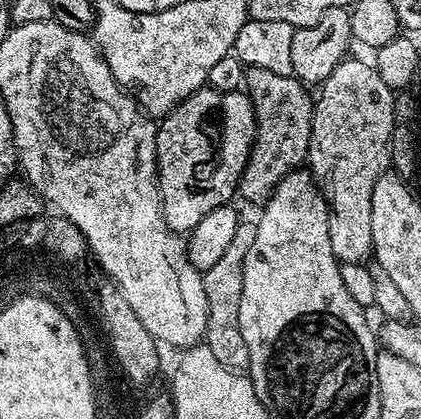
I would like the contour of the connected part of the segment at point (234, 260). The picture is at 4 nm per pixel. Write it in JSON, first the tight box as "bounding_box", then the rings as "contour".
{"bounding_box":[202,222,255,372],"contour":[[[240,222],[237,233],[233,233],[233,241],[229,249],[216,261],[208,271],[202,272],[205,285],[205,301],[207,302],[207,333],[205,346],[210,349],[217,361],[221,361],[232,371],[242,372],[249,368],[249,349],[245,346],[245,336],[241,334],[241,285],[243,284],[243,266],[245,253],[249,253],[249,245],[253,245],[255,223]]]}

